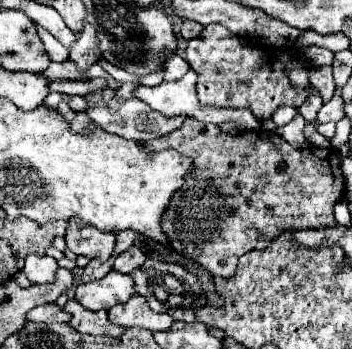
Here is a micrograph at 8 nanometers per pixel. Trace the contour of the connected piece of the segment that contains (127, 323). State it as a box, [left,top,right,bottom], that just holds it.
[110,295,174,331]

